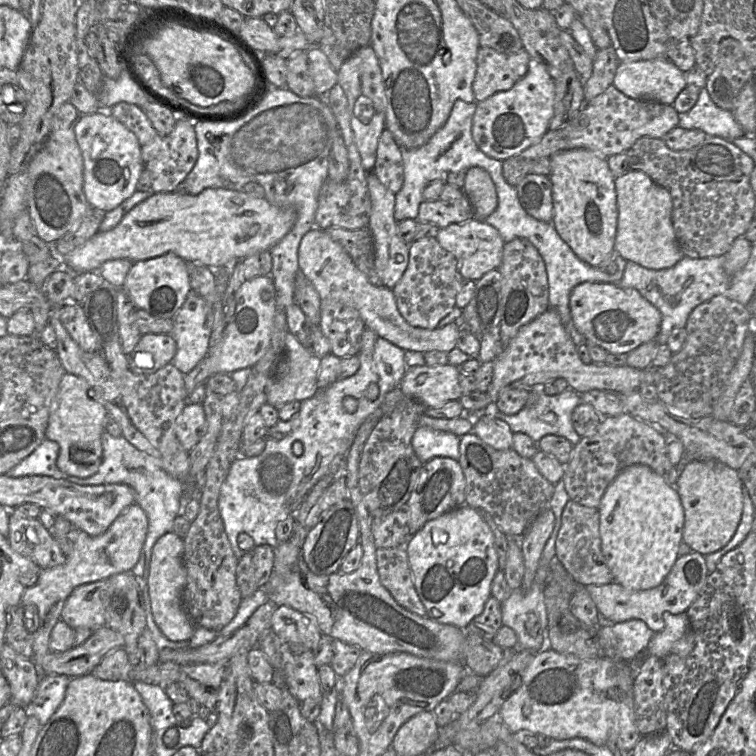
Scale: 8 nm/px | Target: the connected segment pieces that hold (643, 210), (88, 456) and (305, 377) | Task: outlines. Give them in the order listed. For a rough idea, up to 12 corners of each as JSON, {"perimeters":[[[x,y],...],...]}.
{"perimeters":[[[644,172],[615,177],[615,253],[653,270],[685,256],[672,198]],[[83,378],[61,379],[45,438],[57,467],[100,468],[108,412]],[[288,331],[266,403],[313,397],[321,358]]]}

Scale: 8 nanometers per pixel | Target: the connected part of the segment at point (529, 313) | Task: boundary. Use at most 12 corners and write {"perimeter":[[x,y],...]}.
{"perimeter":[[525,238],[503,247],[503,349],[549,308],[544,261]]}

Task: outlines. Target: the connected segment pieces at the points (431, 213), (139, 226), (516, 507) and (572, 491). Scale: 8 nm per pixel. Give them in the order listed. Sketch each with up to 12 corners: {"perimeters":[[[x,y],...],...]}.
{"perimeters":[[[464,194],[455,202],[423,201],[418,221],[445,228],[474,218]],[[244,191],[154,193],[66,256],[72,272],[173,252],[223,268],[297,213]],[[460,437],[465,504],[507,537],[550,509],[531,459]],[[603,417],[565,465],[569,499],[599,508],[625,468],[675,486],[663,428]]]}

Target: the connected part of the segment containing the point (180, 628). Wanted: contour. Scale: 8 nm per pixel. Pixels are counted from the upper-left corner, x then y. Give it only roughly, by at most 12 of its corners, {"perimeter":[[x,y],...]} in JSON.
{"perimeter":[[184,540],[155,543],[147,583],[154,621],[171,641],[196,626],[183,603]]}

